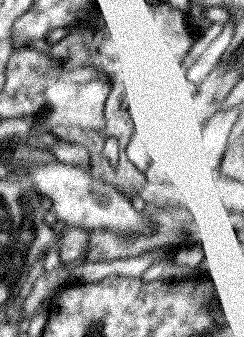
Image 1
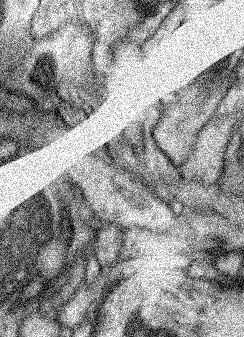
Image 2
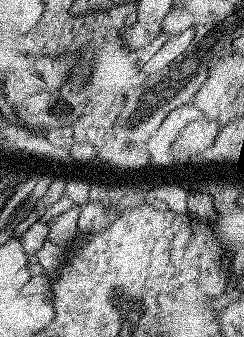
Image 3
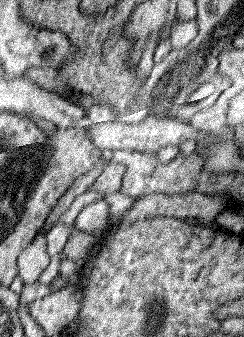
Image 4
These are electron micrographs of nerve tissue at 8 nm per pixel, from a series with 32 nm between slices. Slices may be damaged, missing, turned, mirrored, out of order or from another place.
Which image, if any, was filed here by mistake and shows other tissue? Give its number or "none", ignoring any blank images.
none

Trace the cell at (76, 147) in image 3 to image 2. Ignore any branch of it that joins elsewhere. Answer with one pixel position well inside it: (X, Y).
(71, 117)

